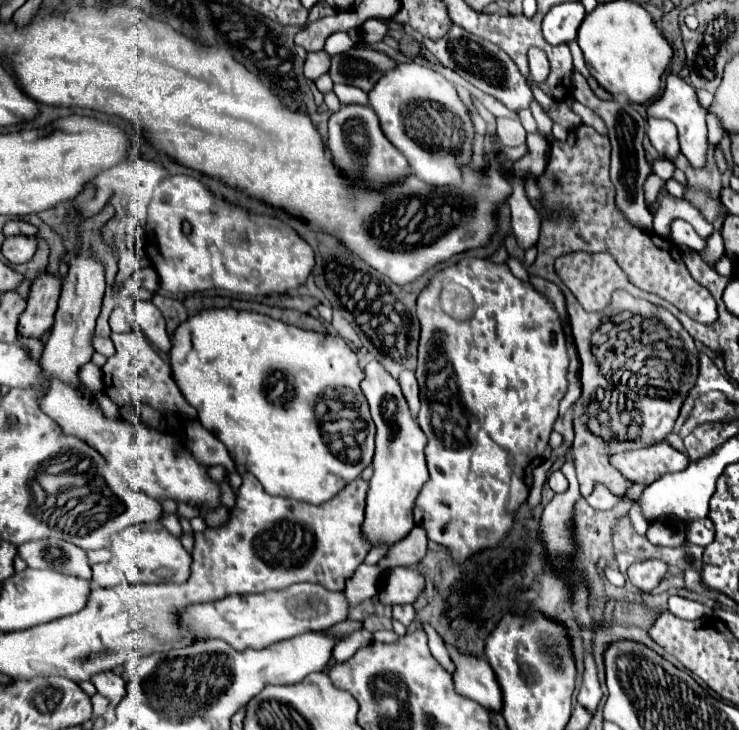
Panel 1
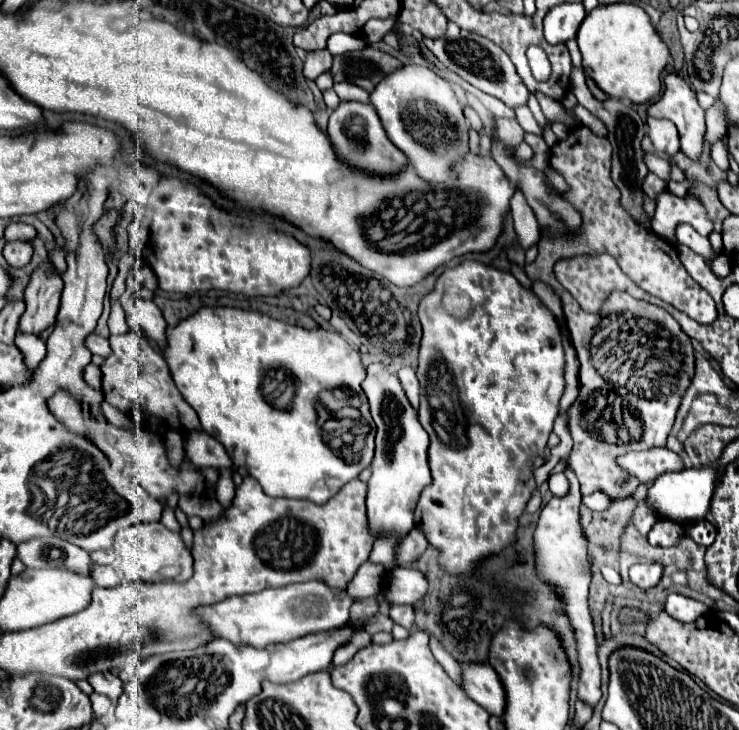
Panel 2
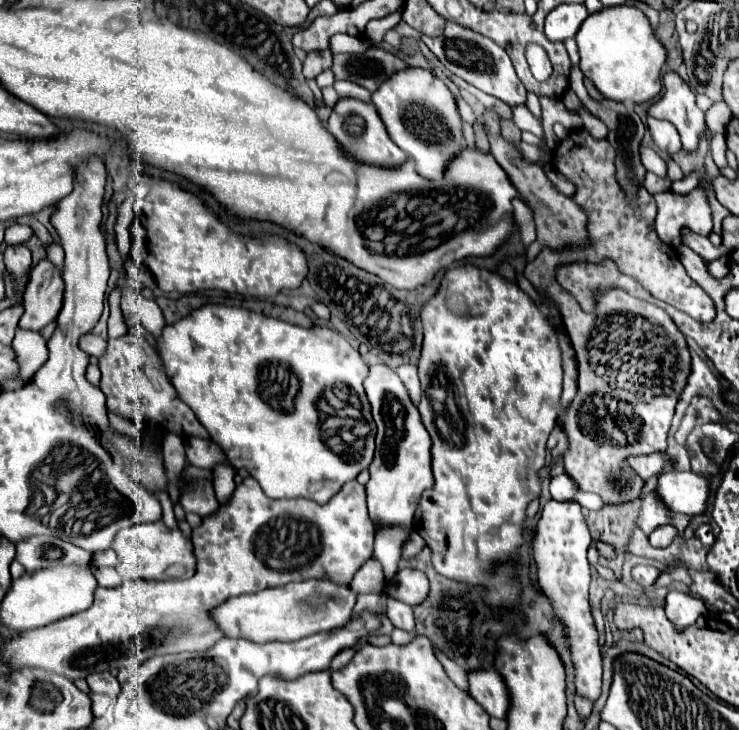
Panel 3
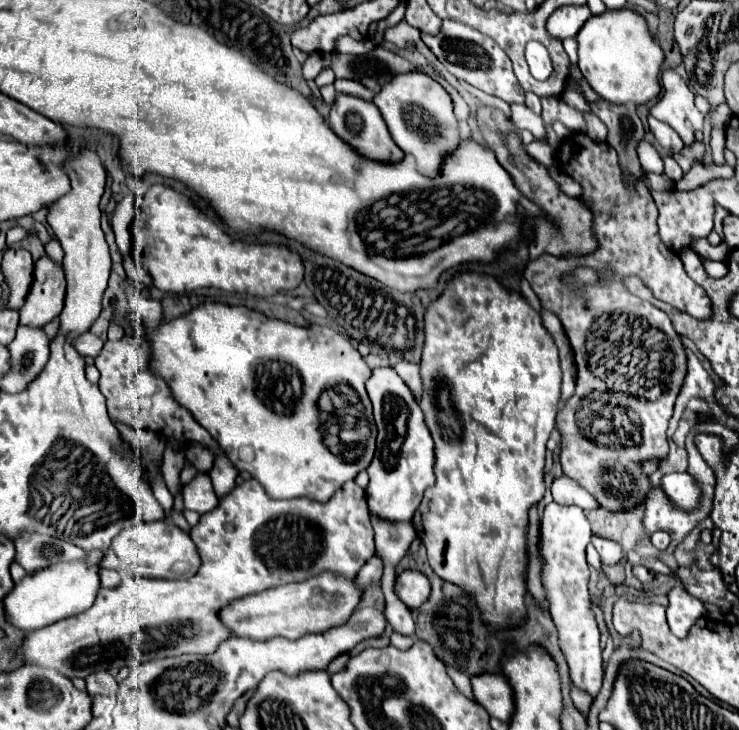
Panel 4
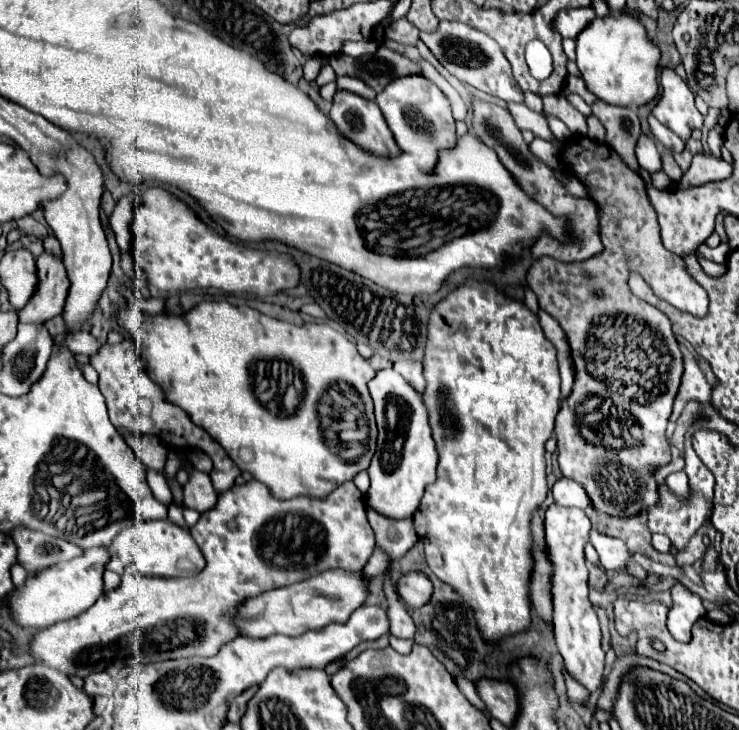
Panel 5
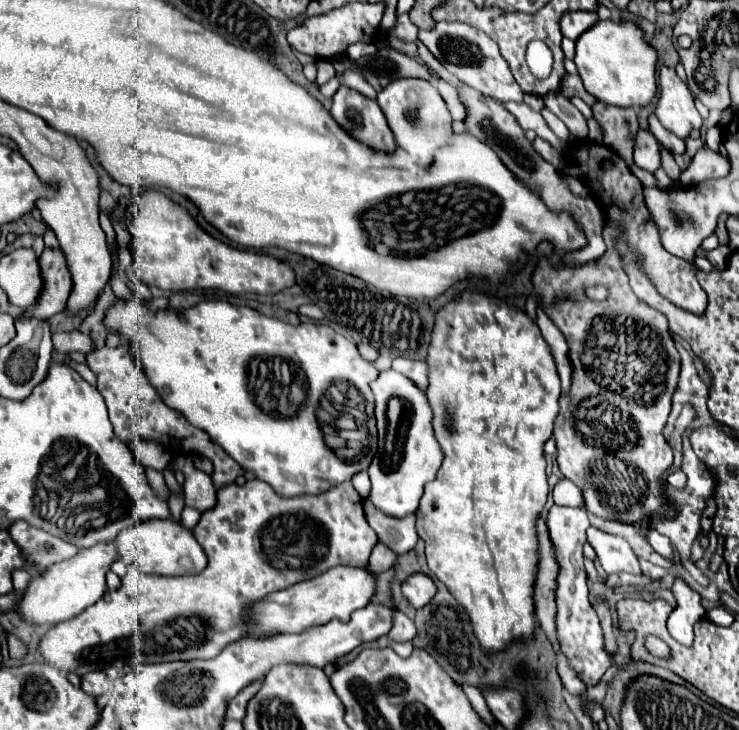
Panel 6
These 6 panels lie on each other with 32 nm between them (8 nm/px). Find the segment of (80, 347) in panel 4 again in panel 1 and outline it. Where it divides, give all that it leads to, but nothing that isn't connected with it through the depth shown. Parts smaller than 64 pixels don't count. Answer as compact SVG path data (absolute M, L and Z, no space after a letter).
M94 336L94 338L92 338L92 348L94 348L94 352L100 352L100 354L104 354L106 358L114 354L114 346L112 346L112 340L110 340L110 338Z

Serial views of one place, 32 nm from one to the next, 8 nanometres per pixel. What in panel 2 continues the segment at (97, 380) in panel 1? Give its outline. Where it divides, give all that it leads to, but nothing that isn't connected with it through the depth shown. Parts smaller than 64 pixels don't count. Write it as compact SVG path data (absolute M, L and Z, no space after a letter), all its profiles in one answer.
M88 364L86 366L86 372L84 372L84 380L92 386L92 388L100 388L100 380L102 380L102 372L100 372L100 368L98 366L94 366L94 364Z

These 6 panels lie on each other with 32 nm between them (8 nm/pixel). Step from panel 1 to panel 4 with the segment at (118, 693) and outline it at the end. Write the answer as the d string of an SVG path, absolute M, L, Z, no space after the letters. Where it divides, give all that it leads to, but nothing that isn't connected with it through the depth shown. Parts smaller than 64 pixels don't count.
M94 672L86 678L86 692L90 696L96 696L96 694L114 696L116 690L118 690L118 684L108 672Z

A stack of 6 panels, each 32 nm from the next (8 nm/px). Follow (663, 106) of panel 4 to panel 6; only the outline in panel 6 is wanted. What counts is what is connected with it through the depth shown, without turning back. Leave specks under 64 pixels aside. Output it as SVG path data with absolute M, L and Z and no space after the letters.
M660 66L658 72L660 100L656 106L656 116L678 138L686 138L690 130L702 126L702 118L694 106L694 98L688 86L678 78L674 68Z

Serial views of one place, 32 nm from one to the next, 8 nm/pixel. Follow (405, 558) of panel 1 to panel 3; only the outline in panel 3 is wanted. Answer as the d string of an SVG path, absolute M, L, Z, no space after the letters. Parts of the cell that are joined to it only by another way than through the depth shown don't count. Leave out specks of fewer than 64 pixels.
M414 532L412 536L410 536L410 540L406 542L406 546L404 546L404 552L402 552L402 558L414 558L420 550L424 548L424 540L420 538L420 534L418 532Z

